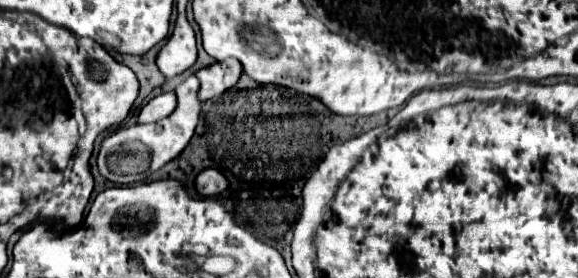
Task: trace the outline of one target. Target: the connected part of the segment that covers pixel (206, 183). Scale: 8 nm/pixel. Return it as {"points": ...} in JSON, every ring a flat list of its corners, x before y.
{"points":[[205,169,205,171,201,171,197,175,195,187,197,187,197,191,201,195,211,197,211,195,223,193,229,187,229,181,227,181,227,177,221,171,217,171,217,169]]}

